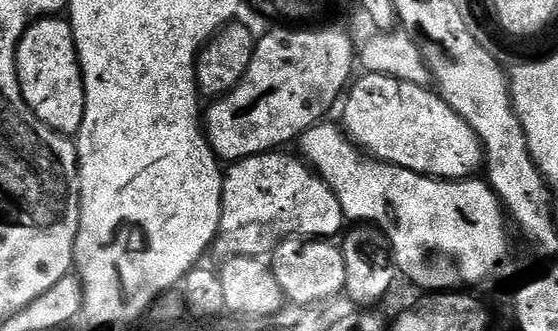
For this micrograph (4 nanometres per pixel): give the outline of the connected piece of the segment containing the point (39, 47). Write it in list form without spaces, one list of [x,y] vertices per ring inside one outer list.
[[[64,18],[38,19],[25,30],[17,42],[17,76],[23,101],[27,101],[31,113],[61,135],[76,136],[85,116],[85,82],[77,59],[73,29]]]

